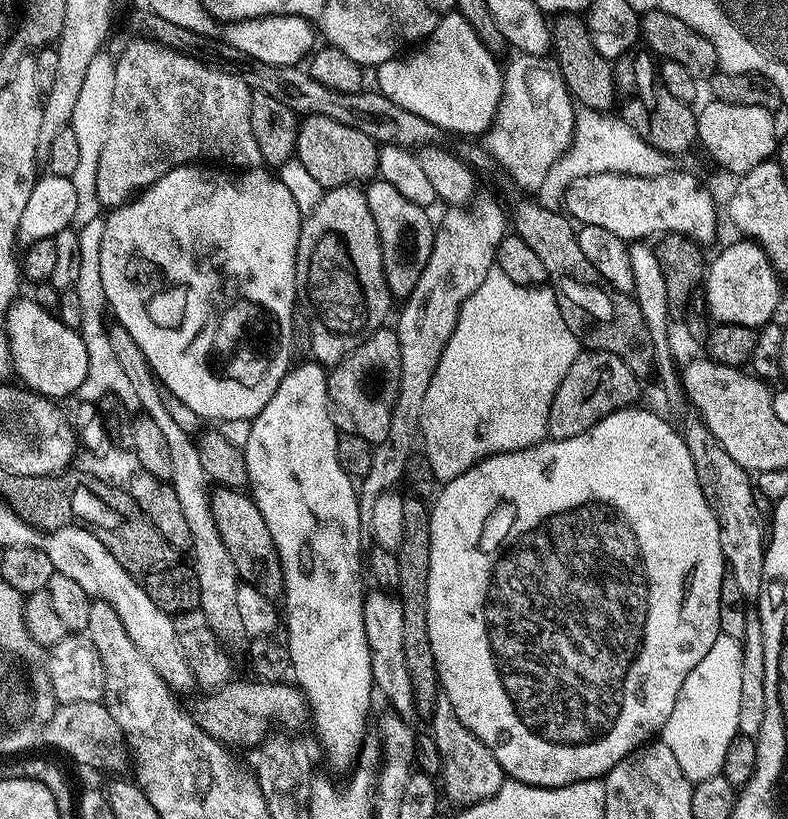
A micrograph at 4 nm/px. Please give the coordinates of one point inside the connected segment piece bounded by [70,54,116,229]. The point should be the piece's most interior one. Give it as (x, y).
(92, 115)

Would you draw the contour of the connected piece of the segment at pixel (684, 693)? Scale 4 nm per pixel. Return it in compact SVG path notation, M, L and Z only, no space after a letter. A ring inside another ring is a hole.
M721 635L706 650L706 658L684 675L680 693L662 733L662 743L670 746L682 774L699 782L714 778L724 771L726 750L738 735L738 705L742 699L742 658L744 645L739 640Z

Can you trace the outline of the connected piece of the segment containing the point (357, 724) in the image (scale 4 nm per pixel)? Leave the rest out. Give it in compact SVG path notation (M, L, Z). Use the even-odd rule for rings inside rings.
M315 362L308 364L297 363L289 368L288 372L278 382L278 390L274 390L274 398L266 402L266 406L254 417L252 429L250 430L250 442L246 442L243 448L244 461L248 471L248 488L251 500L258 506L266 527L270 530L270 538L274 538L274 546L278 550L278 558L284 575L284 594L282 597L282 620L288 623L288 663L290 665L290 676L297 688L304 694L308 701L311 727L316 727L316 740L328 759L332 768L351 769L360 754L360 746L365 734L364 726L368 718L368 711L372 708L372 696L374 697L374 685L372 683L372 667L370 666L370 646L366 642L366 626L364 625L364 597L366 587L360 581L360 568L362 572L362 552L360 556L360 502L358 499L358 488L353 477L344 472L338 462L336 453L336 442L338 429L332 422L332 410L328 406L328 372L325 365Z

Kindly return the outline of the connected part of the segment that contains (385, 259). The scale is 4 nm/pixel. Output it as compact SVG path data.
M379 178L373 179L364 188L366 206L370 206L370 214L374 218L374 226L378 230L378 242L382 250L382 266L384 281L389 292L396 298L407 298L418 286L418 278L422 278L422 270L426 270L426 262L430 262L432 243L436 241L434 220L422 206L410 202L410 198L398 194L395 186Z

